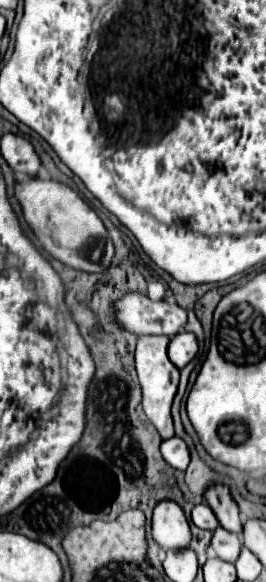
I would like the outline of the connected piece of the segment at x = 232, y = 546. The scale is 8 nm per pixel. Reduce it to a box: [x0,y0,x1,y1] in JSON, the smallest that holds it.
[212,526,242,562]

